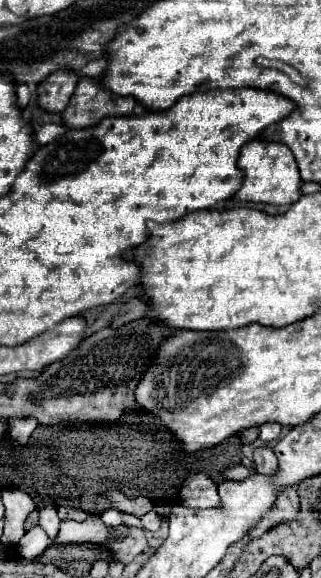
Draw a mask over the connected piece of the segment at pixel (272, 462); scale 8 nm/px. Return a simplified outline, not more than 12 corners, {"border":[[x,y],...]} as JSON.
{"border":[[269,446],[255,448],[257,472],[275,472],[277,456]]}

